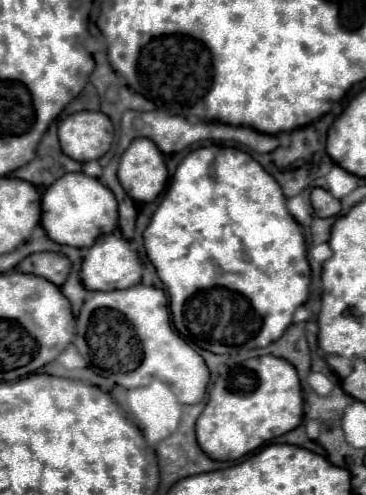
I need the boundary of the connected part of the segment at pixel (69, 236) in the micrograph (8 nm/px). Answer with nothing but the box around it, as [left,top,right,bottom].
[42,173,118,247]

